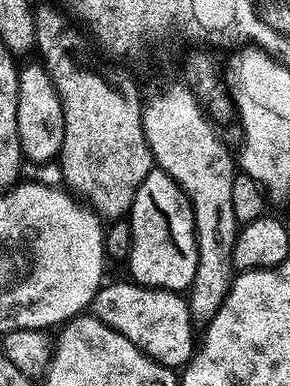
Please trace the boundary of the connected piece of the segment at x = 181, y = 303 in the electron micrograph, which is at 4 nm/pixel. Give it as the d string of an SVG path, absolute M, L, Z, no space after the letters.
M136 282L128 283L106 283L102 286L93 299L92 315L111 326L111 330L123 334L127 342L146 352L164 368L184 369L195 353L195 320L190 313L186 297L176 292L167 292L163 288L146 288Z

